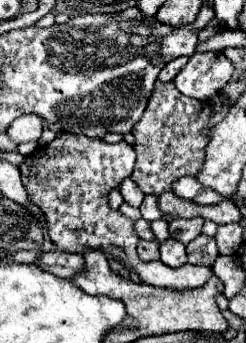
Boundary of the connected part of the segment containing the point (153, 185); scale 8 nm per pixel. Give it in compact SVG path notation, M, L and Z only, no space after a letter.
M156 82L154 92L148 100L148 108L142 118L132 128L136 166L132 180L140 186L144 194L160 196L162 192L172 192L172 184L184 176L196 176L204 166L204 152L208 146L208 136L212 132L210 120L214 116L214 106L210 100L194 100L174 86L174 82Z

